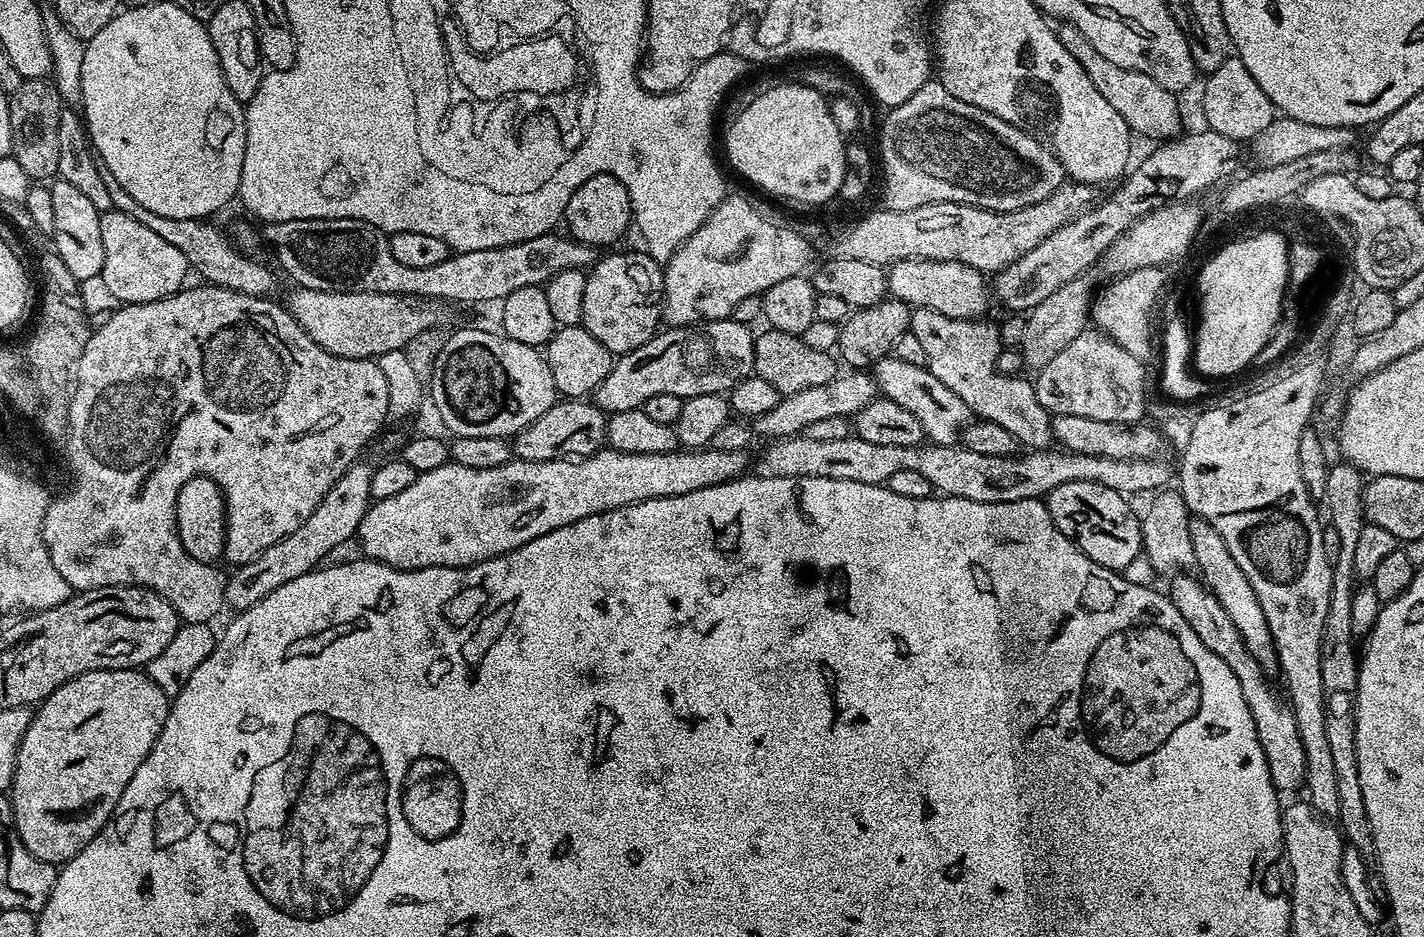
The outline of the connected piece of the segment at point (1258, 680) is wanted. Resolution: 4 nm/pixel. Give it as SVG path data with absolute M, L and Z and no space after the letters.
M1199 579L1176 580L1169 588L1166 588L1166 592L1174 602L1178 614L1182 614L1182 618L1186 618L1190 630L1194 630L1194 634L1198 634L1198 638L1202 638L1206 650L1214 650L1214 654L1218 654L1218 658L1222 658L1226 662L1226 666L1230 666L1230 670L1234 670L1234 678L1238 678L1238 686L1242 686L1242 698L1246 698L1246 706L1250 706L1250 718L1254 718L1254 726L1258 730L1258 742L1262 742L1262 750L1266 754L1266 766L1270 770L1272 785L1276 787L1277 793L1292 792L1296 787L1299 789L1303 785L1306 774L1306 754L1302 748L1302 738L1298 738L1298 726L1294 722L1294 714L1287 699L1280 697L1279 700L1268 689L1268 684L1264 681L1265 673L1262 671L1260 663L1250 654L1250 650L1246 650L1246 646L1242 642L1242 634L1238 634L1234 622L1230 622L1226 610L1222 610L1222 606L1218 602L1218 598L1214 598Z

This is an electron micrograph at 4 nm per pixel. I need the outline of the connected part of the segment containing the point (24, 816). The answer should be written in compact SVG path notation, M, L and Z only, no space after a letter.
M111 668L110 670L94 670L58 686L46 697L35 709L32 721L28 723L28 729L23 738L20 739L20 748L16 751L16 768L12 771L12 787L10 799L12 802L12 813L16 819L16 829L30 854L42 858L46 862L60 866L82 851L94 837L104 828L104 823L112 819L112 811L118 806L118 802L124 796L126 786L130 778L142 766L142 762L150 754L158 734L162 734L162 726L166 726L166 718L170 707L170 697L162 694L158 686L147 674L147 671L138 668Z

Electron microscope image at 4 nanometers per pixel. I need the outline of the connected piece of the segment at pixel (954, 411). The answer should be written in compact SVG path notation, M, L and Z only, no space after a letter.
M889 354L875 364L874 375L879 395L910 410L910 414L918 418L925 437L931 443L952 446L961 439L962 429L970 420L966 402L962 402L962 398L958 398L958 394L954 394L950 386L938 382L938 378L934 378L928 367L910 366L910 362L902 362L895 354Z

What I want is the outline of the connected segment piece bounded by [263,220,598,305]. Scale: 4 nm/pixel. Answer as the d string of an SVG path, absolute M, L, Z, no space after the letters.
M291 220L265 223L263 228L280 263L279 271L288 272L293 285L327 292L415 296L449 305L484 304L487 300L503 302L514 290L522 290L522 286L541 287L554 278L554 274L562 274L562 270L587 270L598 259L593 245L574 240L567 234L549 234L501 248L449 254L446 262L415 267L398 262L390 251L389 237L373 224L361 220Z

